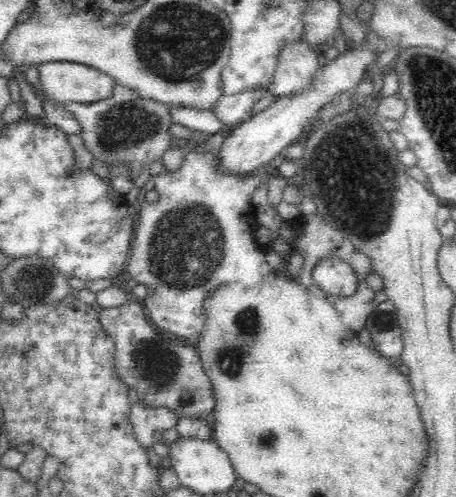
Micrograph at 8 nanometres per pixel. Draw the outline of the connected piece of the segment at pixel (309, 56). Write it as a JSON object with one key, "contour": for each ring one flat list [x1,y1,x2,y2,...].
{"contour":[[304,41,286,45,280,53,269,94,290,98,308,90,321,66,322,56]]}

